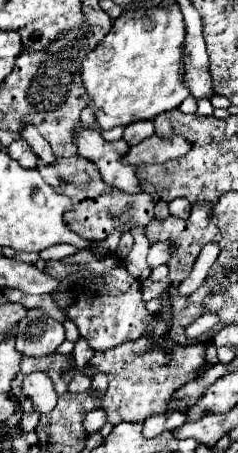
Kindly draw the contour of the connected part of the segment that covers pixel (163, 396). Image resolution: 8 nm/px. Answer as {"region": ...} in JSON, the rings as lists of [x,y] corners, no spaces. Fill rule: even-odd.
{"region":[[[159,315],[157,325],[149,335],[137,341],[125,341],[117,349],[107,349],[91,357],[91,365],[107,375],[109,389],[101,397],[101,409],[107,413],[107,423],[145,421],[153,413],[165,413],[171,395],[185,383],[193,381],[199,367],[205,365],[205,343],[181,345],[169,337],[169,325]]]}

